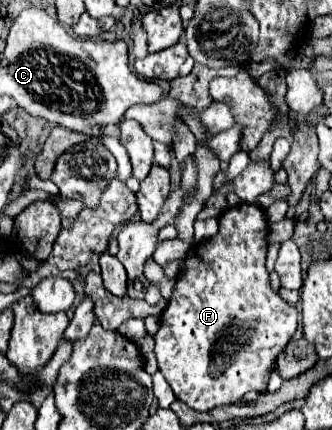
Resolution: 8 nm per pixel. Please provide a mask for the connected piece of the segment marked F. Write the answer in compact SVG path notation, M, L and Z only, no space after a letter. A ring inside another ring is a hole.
M242 203L224 211L218 223L218 233L196 243L184 257L184 269L176 279L172 299L160 315L160 329L154 335L160 373L170 383L174 395L196 411L234 405L248 391L262 393L270 373L276 369L276 357L288 347L298 327L298 309L286 303L280 291L270 285L266 269L270 225L264 209Z

